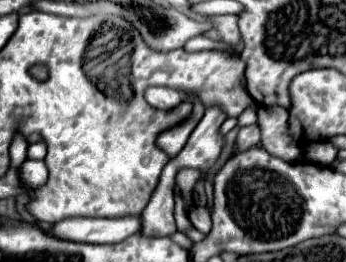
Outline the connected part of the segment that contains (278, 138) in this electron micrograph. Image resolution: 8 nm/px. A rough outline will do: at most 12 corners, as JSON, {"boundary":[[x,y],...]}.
{"boundary":[[262,107],[262,147],[284,161],[304,159],[286,133],[288,111]]}

